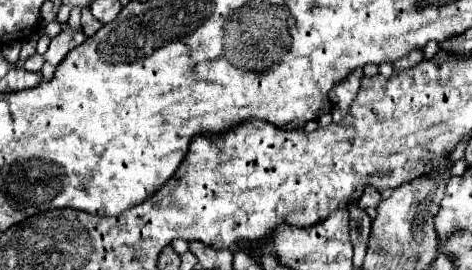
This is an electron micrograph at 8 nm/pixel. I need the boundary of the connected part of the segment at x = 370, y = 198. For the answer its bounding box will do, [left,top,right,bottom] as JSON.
[356,187,382,219]

